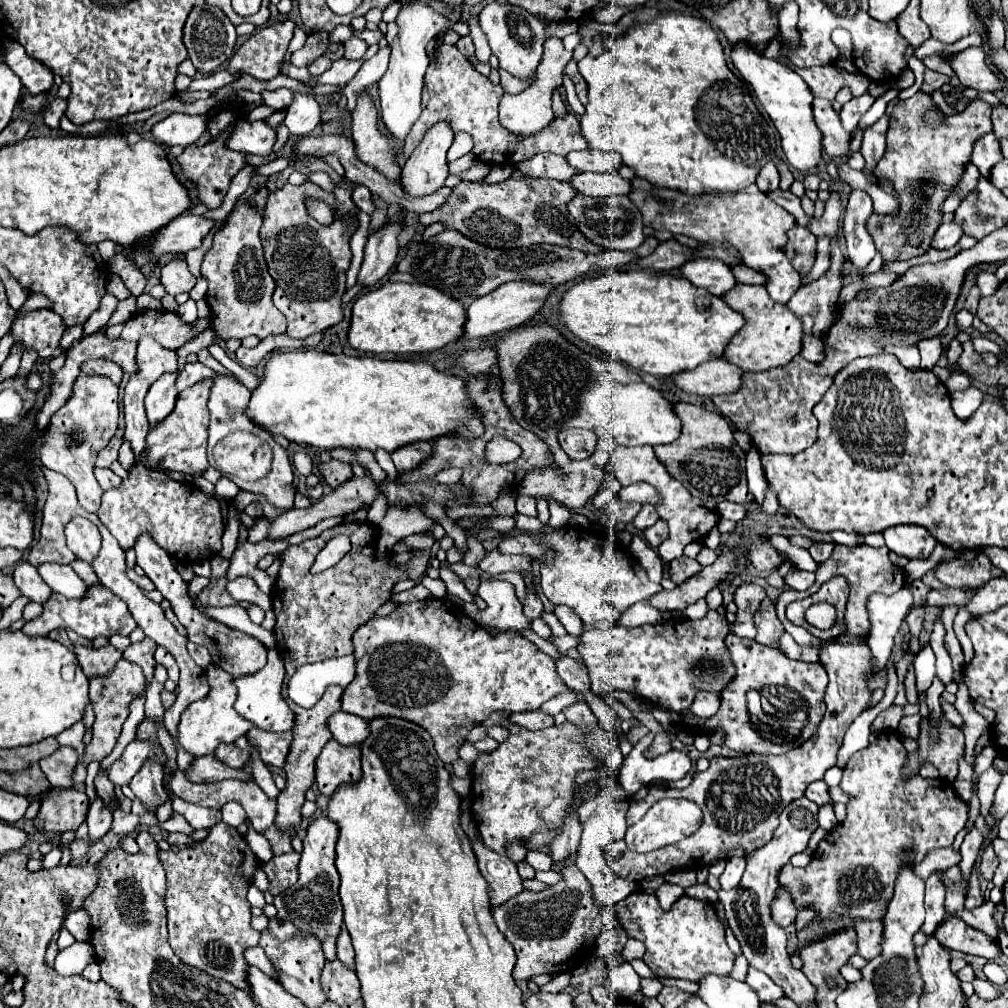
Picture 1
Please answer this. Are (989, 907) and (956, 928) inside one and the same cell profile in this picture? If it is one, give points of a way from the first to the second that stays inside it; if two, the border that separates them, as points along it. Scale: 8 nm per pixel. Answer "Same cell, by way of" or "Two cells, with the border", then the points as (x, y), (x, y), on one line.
Two cells, with the border (953, 914), (957, 916), (957, 918), (963, 919), (970, 927), (973, 927), (974, 929), (981, 931), (983, 934), (992, 936), (994, 939), (998, 940)

